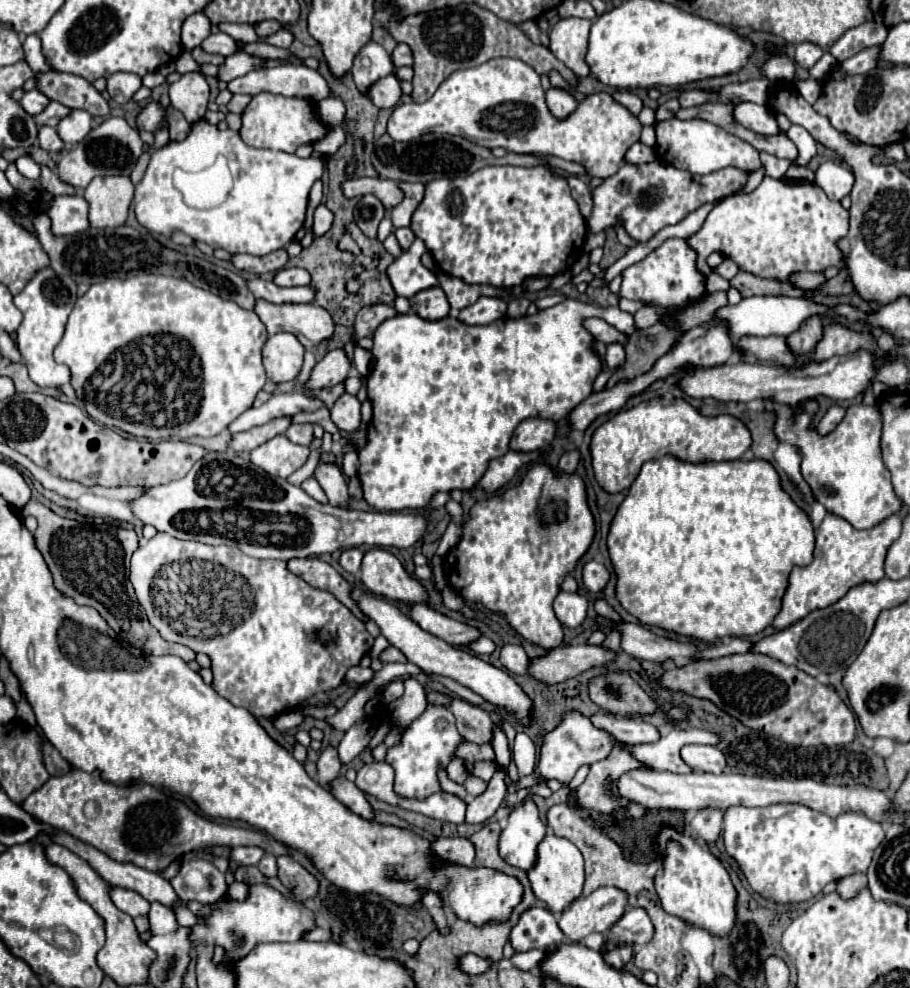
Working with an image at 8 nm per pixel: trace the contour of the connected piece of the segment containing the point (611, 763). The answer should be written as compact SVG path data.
M612 750L612 754L602 760L592 764L586 782L578 788L578 804L582 810L592 808L598 812L616 812L620 806L628 806L628 802L624 802L622 798L612 800L610 792L616 794L614 782L616 778L620 778L620 774L642 766L640 762L636 762L626 750Z

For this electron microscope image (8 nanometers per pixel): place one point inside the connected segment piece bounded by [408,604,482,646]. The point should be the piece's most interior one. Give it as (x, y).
(451, 631)

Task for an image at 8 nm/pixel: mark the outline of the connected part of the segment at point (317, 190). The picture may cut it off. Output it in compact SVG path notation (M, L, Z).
M319 179L313 184L311 188L306 211L306 219L303 227L296 233L294 240L296 239L301 241L305 236L306 232L310 228L312 228L314 210L321 204L322 197L323 197L323 183L322 180Z

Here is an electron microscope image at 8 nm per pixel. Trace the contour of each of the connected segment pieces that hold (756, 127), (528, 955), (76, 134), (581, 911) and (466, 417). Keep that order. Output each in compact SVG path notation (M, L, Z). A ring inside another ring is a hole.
M742 102L734 106L734 122L758 132L758 134L782 134L776 124L776 116L768 106L758 106L754 102Z
M528 950L528 952L514 954L514 956L512 956L512 962L514 962L514 966L518 966L520 970L536 970L542 956L544 956L544 950Z
M72 110L60 120L56 130L66 144L76 144L92 130L92 116L86 110Z
M612 886L600 888L590 896L580 896L568 910L562 912L558 928L564 932L568 942L582 942L592 932L606 934L624 914L628 906L626 900L624 892Z
M564 300L552 308L542 310L536 316L522 316L518 320L512 318L504 318L504 320L496 320L492 324L486 326L468 326L462 320L458 320L458 316L446 316L434 322L428 322L424 318L420 318L418 314L410 312L410 314L398 314L394 318L384 320L376 332L374 332L374 348L372 354L376 358L374 370L368 376L368 400L374 406L374 416L372 422L368 424L368 440L364 444L364 448L358 452L360 458L360 468L358 468L358 478L362 482L364 488L364 500L376 508L378 512L402 512L402 510L426 510L430 506L430 500L434 498L434 494L438 492L450 492L450 490L470 490L472 486L478 484L478 480L482 478L482 474L486 472L486 466L490 460L500 458L508 452L508 442L512 438L512 432L516 430L516 426L526 420L526 418L544 418L544 420L554 420L558 422L560 418L568 416L582 400L586 400L592 394L592 384L594 378L598 376L598 372L602 370L602 362L600 358L592 352L590 344L592 344L592 334L588 334L588 330L584 330L582 320L588 316L596 316L596 318L604 318L610 326L614 326L616 330L620 330L622 334L632 334L636 330L634 324L634 316L622 312L618 306L610 306L610 308L596 308L590 304L582 304L578 300Z

